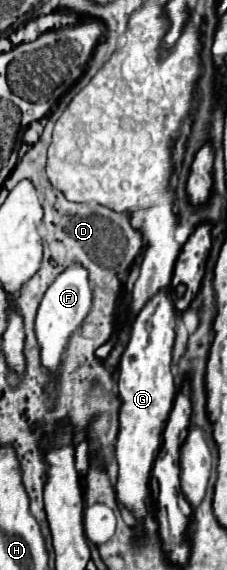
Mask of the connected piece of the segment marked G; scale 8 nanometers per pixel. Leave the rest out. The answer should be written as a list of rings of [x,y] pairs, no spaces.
[[[170,289],[158,291],[142,311],[132,321],[130,341],[120,359],[118,395],[122,399],[120,407],[120,433],[116,441],[116,461],[118,461],[118,501],[124,503],[136,517],[138,527],[140,517],[146,517],[144,497],[148,495],[148,479],[152,471],[152,461],[156,459],[156,449],[160,449],[160,433],[164,431],[164,421],[168,419],[168,409],[172,409],[172,397],[176,397],[174,377],[170,373],[172,345],[176,327],[176,305],[170,297]]]

